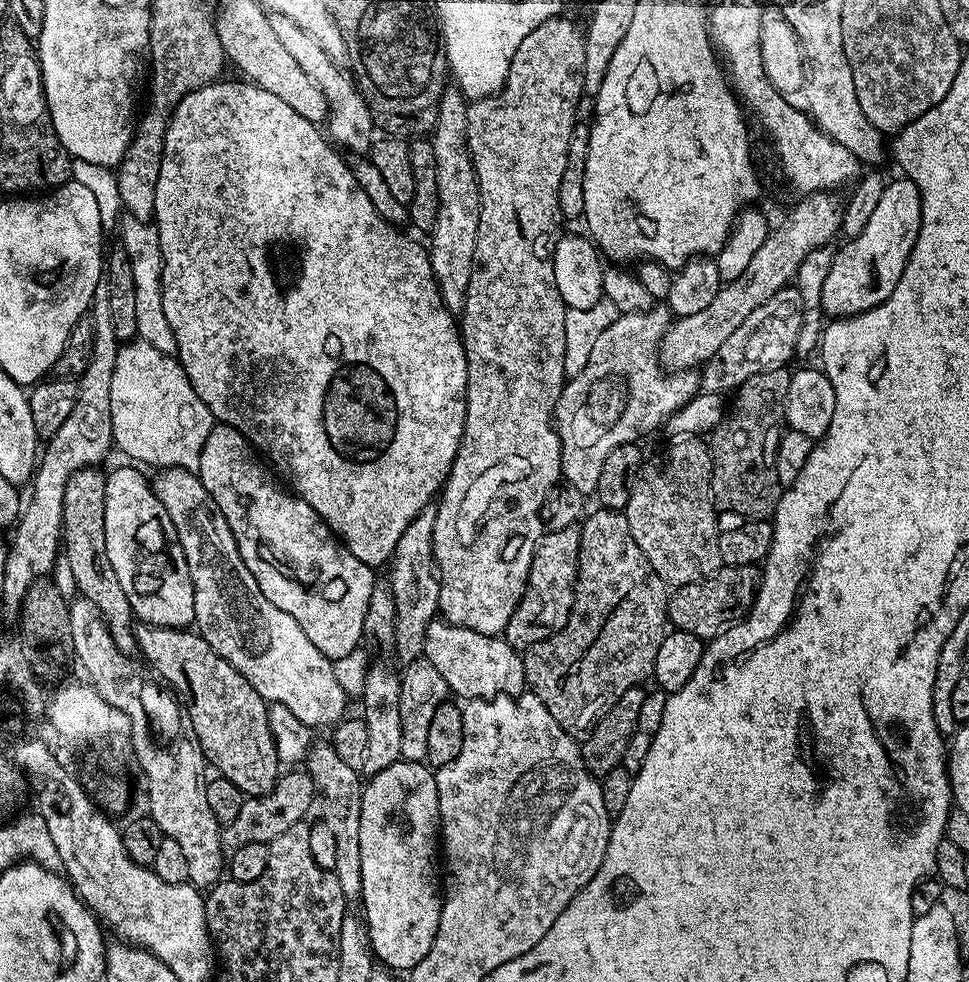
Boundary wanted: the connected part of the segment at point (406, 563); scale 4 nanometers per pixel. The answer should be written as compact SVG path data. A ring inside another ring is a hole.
M435 507L423 508L414 522L410 522L406 530L402 530L402 538L398 538L398 546L387 569L389 572L386 585L392 592L396 611L395 659L404 666L423 657L428 623L440 610L440 573L436 571L434 558L435 517Z

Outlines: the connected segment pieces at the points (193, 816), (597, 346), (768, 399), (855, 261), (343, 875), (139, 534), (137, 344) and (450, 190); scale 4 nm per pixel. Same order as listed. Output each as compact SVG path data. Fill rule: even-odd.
M76 598L68 605L70 610L70 638L74 638L74 660L84 667L87 679L96 690L97 697L105 700L112 708L117 708L126 721L127 731L132 733L131 755L136 755L140 768L144 771L144 780L148 783L148 808L152 820L164 831L165 836L178 842L186 863L190 865L189 881L201 890L211 889L221 879L226 868L226 853L222 843L222 825L214 818L214 813L206 803L206 761L200 739L194 734L181 701L171 691L166 690L155 675L150 674L139 659L129 653L118 650L114 638L110 638L108 624L102 618L98 606L83 598Z
M654 306L649 312L639 312L638 314L620 314L617 315L616 320L610 326L606 326L606 330L602 330L602 335L594 342L594 347L590 350L590 362L586 362L584 369L578 373L577 376L571 377L565 383L563 390L560 392L560 397L556 403L556 414L554 423L556 426L556 433L560 436L560 475L566 481L567 487L573 488L576 492L583 492L585 494L595 493L598 486L598 478L601 477L602 464L606 461L606 456L615 447L623 444L631 444L639 441L639 436L644 436L647 432L652 432L656 427L663 425L670 419L674 413L682 406L686 406L686 402L690 402L690 398L697 395L701 391L701 377L695 371L673 371L671 375L665 371L663 365L657 356L659 350L660 339L667 331L670 325L670 313L667 307Z
M787 367L766 368L761 373L742 382L727 405L720 425L710 433L712 449L712 498L721 513L733 512L736 518L762 520L776 515L776 507L780 501L782 485L776 469L778 442L785 431L784 403L790 390L792 372Z
M907 178L889 179L882 190L882 199L866 222L862 234L844 242L832 257L830 274L822 285L822 306L829 317L857 316L890 298L898 278L906 270L906 262L916 245L920 233L922 202L920 191L914 182Z
M331 742L312 744L306 757L306 771L316 783L322 804L324 800L323 823L328 824L334 834L337 859L334 871L338 878L338 886L342 886L345 901L355 901L362 890L362 850L358 846L358 826L362 826L362 794L364 793L361 773L346 766Z
M128 467L132 468L116 468L106 476L106 554L110 554L110 566L126 590L137 621L159 628L187 629L196 615L186 554L149 477L144 477L139 467Z
M137 338L121 343L117 354L110 387L110 422L113 445L132 459L129 461L157 464L160 470L196 470L214 417L202 398L194 394L179 359Z
M445 87L440 96L436 127L430 133L438 174L438 218L430 233L432 244L427 245L428 267L434 270L436 291L442 294L445 308L453 314L464 310L466 290L470 286L470 274L476 261L474 250L478 242L480 217L480 183L472 165L466 134L468 105L465 93L459 87Z

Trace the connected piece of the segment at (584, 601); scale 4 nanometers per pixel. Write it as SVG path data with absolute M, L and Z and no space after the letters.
M603 508L596 510L592 514L590 512L580 526L579 570L576 575L574 602L572 603L573 608L570 610L570 617L567 618L562 630L555 632L550 638L543 639L541 642L536 642L533 646L523 649L522 652L525 685L539 698L542 706L546 706L546 710L550 710L550 714L554 714L554 722L558 722L558 726L562 726L562 730L566 730L574 738L579 737L581 733L591 732L593 726L620 701L622 694L626 694L626 690L643 685L645 683L643 680L652 676L654 658L658 658L658 646L662 646L662 638L666 635L666 629L669 627L669 589L650 566L646 554L642 554L642 550L639 549L638 542L634 540L634 536L630 532L629 522L623 511Z

